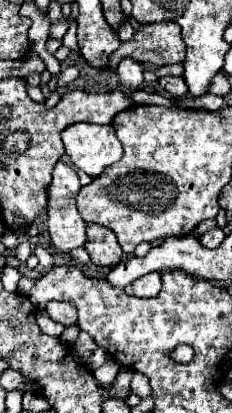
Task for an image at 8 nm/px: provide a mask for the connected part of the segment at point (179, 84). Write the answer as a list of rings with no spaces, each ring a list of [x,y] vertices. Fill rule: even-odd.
[[[167,75],[167,77],[161,77],[159,79],[159,85],[175,99],[181,99],[187,95],[187,85],[185,85],[185,79],[183,77],[173,77],[173,75]]]

